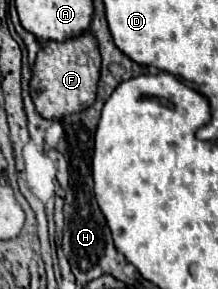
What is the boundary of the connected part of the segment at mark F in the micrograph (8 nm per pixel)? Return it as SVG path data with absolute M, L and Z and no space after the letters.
M89 31L85 35L61 43L43 41L29 81L31 99L37 107L37 113L45 119L61 119L65 115L79 113L91 107L95 103L99 73L101 73L101 55L95 37Z

